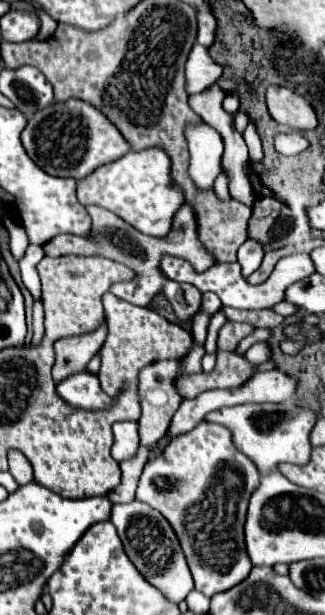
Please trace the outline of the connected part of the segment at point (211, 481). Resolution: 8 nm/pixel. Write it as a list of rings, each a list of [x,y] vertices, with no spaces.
[[[198,423],[190,433],[170,441],[160,457],[144,465],[136,499],[158,509],[174,527],[188,559],[196,589],[208,599],[242,583],[252,563],[244,545],[248,499],[260,483],[260,473],[240,453],[224,425]]]

